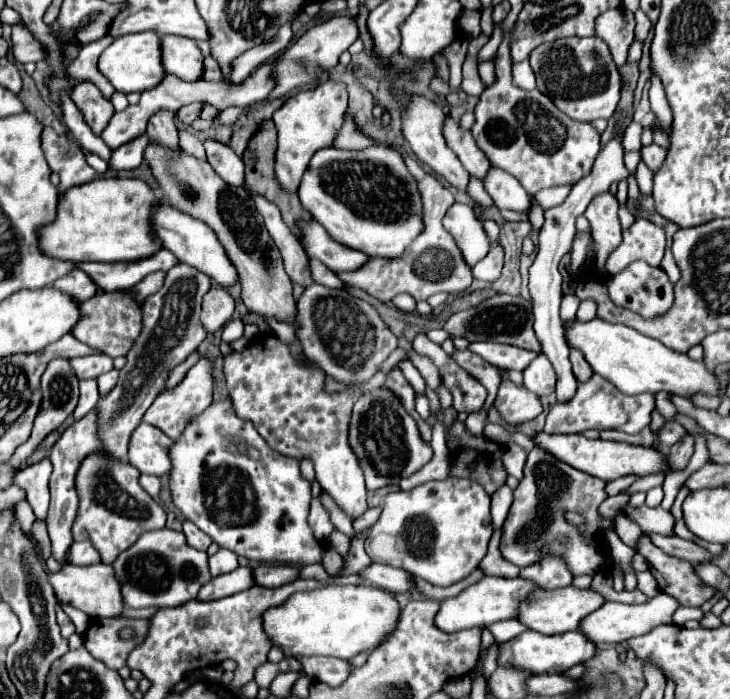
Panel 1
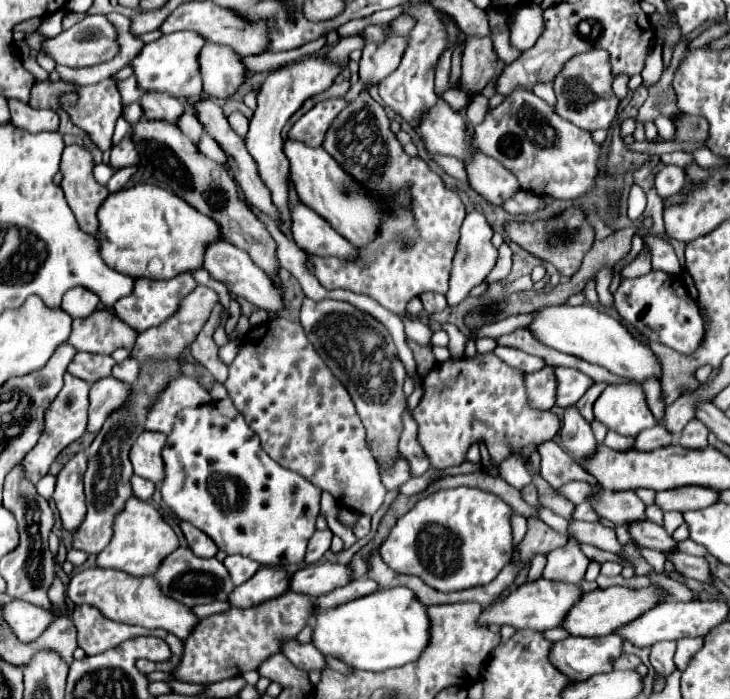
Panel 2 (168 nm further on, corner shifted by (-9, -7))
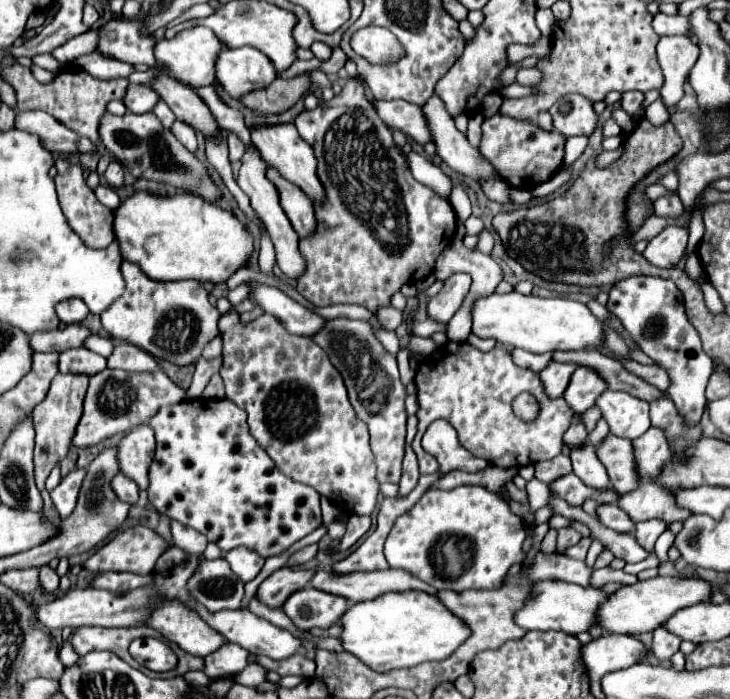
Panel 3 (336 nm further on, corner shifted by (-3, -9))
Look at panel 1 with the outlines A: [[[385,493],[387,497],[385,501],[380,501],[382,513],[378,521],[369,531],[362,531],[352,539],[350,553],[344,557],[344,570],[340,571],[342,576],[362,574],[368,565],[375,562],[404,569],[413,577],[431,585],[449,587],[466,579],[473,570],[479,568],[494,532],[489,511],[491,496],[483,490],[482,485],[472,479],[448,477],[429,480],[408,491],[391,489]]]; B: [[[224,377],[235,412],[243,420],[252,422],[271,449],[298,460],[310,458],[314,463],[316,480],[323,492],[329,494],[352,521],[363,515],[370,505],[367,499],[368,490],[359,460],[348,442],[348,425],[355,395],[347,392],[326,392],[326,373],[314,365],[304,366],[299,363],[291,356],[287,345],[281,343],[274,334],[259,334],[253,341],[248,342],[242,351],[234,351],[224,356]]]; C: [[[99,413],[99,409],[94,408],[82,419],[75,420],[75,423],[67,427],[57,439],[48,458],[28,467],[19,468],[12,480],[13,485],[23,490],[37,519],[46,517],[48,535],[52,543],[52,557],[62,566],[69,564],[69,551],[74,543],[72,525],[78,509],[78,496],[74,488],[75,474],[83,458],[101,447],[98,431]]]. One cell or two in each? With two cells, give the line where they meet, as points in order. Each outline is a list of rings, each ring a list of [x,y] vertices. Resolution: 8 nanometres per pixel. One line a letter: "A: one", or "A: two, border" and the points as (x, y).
A: two, border (369, 531), (363, 541), (363, 547), (372, 561)
B: one
C: two, border (49, 457), (51, 474), (47, 484), (49, 504), (46, 517)

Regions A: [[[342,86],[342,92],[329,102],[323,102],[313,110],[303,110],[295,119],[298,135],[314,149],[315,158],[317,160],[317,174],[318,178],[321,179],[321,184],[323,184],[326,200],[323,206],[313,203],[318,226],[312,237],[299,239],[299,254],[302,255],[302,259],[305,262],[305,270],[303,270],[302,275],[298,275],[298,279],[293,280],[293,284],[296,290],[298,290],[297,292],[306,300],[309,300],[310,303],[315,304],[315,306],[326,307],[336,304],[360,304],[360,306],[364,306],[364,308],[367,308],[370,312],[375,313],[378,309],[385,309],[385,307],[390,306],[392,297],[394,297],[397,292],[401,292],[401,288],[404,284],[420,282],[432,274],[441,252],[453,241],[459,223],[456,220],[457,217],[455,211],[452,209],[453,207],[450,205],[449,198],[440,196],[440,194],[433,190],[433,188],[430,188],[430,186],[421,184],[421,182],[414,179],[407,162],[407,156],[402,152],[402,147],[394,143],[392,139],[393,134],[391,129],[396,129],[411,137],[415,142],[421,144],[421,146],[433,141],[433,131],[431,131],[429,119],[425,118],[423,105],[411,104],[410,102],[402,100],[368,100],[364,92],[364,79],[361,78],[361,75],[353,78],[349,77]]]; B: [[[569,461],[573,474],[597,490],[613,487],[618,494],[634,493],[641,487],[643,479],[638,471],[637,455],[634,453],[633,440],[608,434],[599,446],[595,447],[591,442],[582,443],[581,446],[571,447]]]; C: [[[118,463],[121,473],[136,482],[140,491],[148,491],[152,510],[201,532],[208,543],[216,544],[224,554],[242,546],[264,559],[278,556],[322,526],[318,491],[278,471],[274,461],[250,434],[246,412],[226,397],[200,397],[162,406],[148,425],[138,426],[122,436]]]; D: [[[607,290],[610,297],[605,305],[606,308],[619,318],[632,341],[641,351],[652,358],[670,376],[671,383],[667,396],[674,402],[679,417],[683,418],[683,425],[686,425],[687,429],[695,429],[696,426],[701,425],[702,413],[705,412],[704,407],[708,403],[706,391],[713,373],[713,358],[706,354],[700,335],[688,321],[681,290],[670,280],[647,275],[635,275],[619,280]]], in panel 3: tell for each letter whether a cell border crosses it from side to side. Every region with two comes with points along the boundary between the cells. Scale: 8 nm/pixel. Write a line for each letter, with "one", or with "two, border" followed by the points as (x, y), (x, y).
A: two, border (372, 101), (371, 103), (377, 114), (390, 129)
B: two, border (597, 447), (597, 457), (606, 470), (610, 485)
C: two, border (149, 424), (155, 437), (155, 449), (148, 470), (147, 489)
D: one

